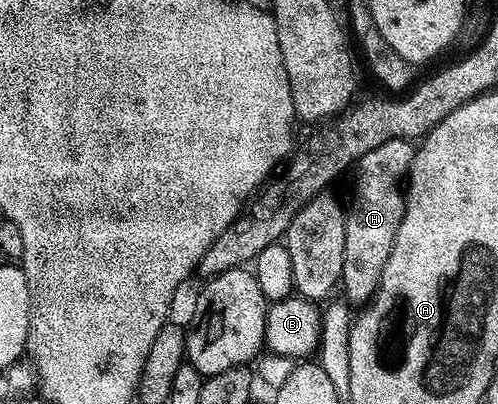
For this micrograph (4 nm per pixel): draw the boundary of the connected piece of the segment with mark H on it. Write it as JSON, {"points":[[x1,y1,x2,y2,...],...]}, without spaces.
{"points":[[407,138,383,140,374,146,355,165,356,193,352,196,352,205,346,208,346,250,342,258,342,289,356,306,376,292,378,282,382,278,382,270,386,266,386,258,390,258,390,250,394,246,394,238,398,234,398,226,404,217,404,198,402,185,405,183,409,168,412,167,414,155,413,141]]}

